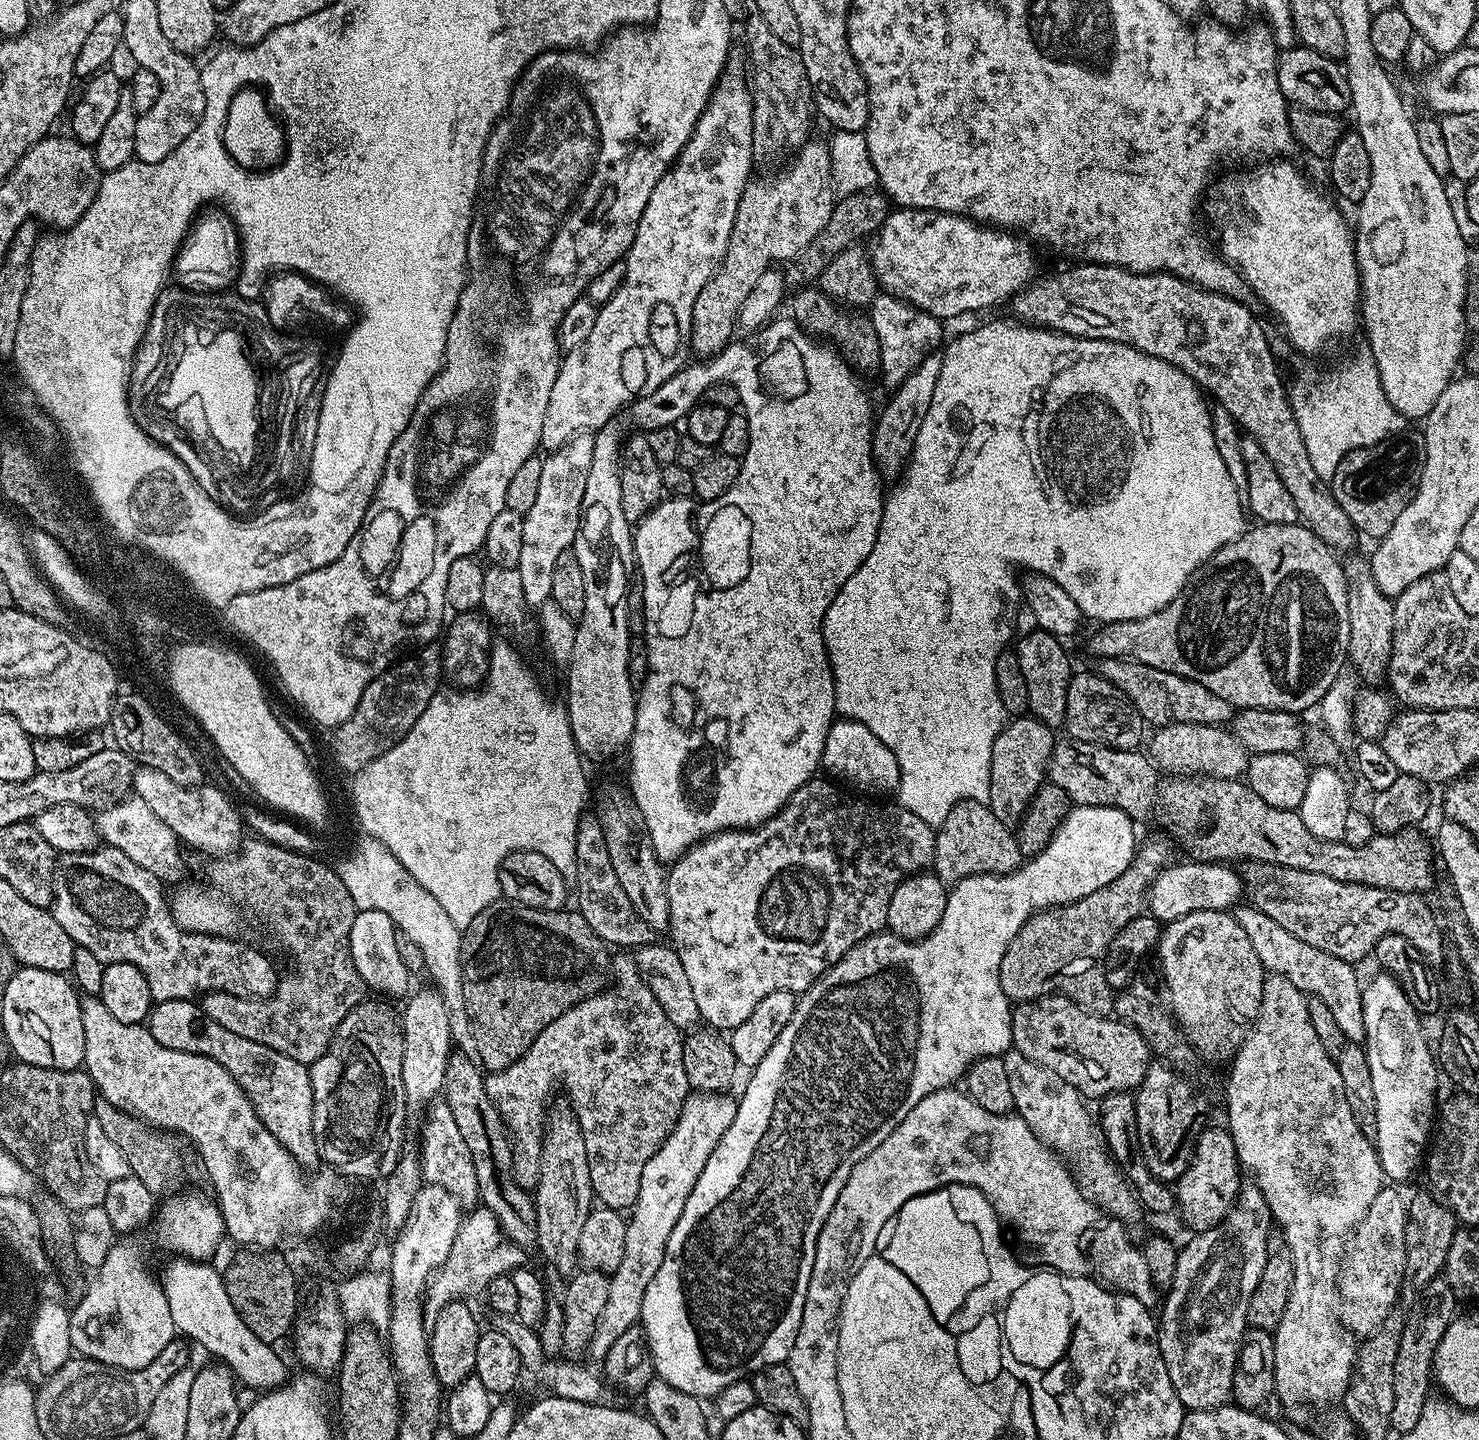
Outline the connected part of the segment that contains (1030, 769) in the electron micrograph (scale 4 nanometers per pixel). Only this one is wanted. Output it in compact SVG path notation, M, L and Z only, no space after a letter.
M1020 714L1009 719L994 742L990 762L990 794L987 805L998 822L1016 826L1024 816L1035 792L1046 780L1046 765L1057 742L1053 729L1031 714Z

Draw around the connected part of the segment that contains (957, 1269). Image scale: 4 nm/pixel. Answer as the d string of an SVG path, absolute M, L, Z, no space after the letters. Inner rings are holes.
M952 1184L906 1201L896 1211L882 1244L882 1255L888 1267L913 1284L909 1285L915 1289L921 1301L930 1301L931 1310L939 1320L950 1318L960 1302L966 1306L968 1298L982 1290L982 1286L986 1286L992 1278L990 1258L982 1234L978 1226L964 1220L962 1216L958 1218L950 1192ZM932 1264L942 1266L934 1278L933 1294L930 1292Z

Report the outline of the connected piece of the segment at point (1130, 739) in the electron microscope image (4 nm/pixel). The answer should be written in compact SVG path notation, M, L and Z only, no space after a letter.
M1077 671L1066 690L1066 718L1063 731L1073 740L1105 744L1107 748L1127 748L1136 750L1141 747L1146 721L1140 711L1108 680L1103 680L1095 671Z

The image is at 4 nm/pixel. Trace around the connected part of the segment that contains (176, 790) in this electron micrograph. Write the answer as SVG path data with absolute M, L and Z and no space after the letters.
M140 766L135 769L131 791L135 799L146 802L170 830L174 830L181 845L197 848L208 858L229 855L240 847L246 836L246 825L241 817L241 809L232 805L232 800L220 788L211 788L211 783L199 784L196 788L178 786L162 770Z

